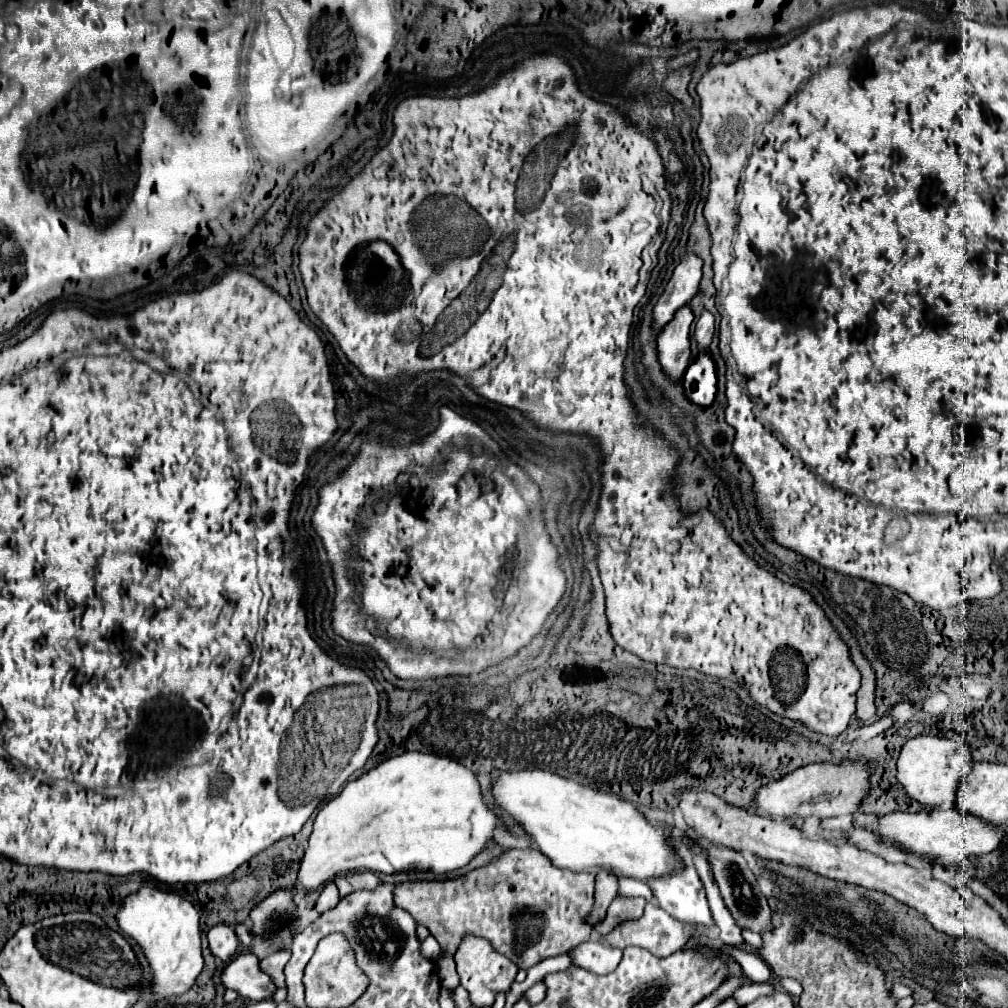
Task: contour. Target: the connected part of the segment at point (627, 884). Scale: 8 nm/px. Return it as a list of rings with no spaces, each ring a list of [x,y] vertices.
[[[620,879],[620,889],[618,889],[620,895],[626,895],[626,897],[644,897],[646,901],[654,903],[654,895],[652,895],[652,889],[646,885],[646,883],[638,883],[636,879]]]

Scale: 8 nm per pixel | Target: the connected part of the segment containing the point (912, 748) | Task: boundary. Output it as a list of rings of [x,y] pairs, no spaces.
[[[920,735],[910,739],[898,757],[898,775],[896,779],[902,783],[906,793],[930,807],[950,807],[954,805],[954,791],[958,789],[958,779],[962,779],[964,771],[972,767],[972,755],[966,745],[954,743],[944,737]]]

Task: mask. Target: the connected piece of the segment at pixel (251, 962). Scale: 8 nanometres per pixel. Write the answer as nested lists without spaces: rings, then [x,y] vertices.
[[[240,953],[230,961],[222,973],[222,983],[226,989],[238,991],[242,997],[252,1001],[272,999],[276,993],[276,985],[268,973],[264,973],[258,965],[258,957],[254,953]]]

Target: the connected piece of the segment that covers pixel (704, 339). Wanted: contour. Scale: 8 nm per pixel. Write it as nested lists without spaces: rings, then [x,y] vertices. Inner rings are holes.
[[[704,311],[694,327],[694,339],[700,345],[700,349],[708,349],[712,335],[714,335],[714,317],[708,311]]]

